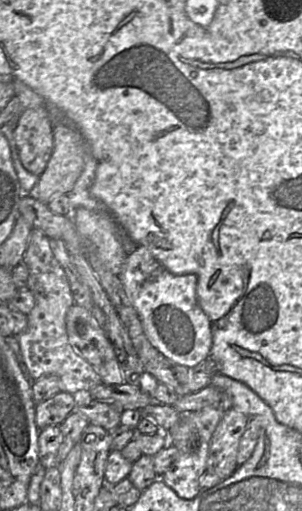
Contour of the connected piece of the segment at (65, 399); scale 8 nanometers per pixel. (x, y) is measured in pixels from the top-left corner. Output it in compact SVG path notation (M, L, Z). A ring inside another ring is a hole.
M60 391L53 397L36 404L35 422L39 429L49 425L60 425L68 415L75 411L78 396Z

